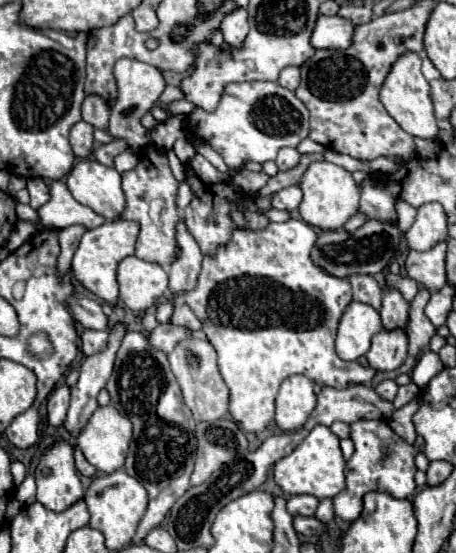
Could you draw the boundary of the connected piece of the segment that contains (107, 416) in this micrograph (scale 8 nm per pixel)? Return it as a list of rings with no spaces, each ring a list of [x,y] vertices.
[[[108,405],[96,409],[84,427],[84,433],[76,439],[76,445],[80,445],[84,457],[98,471],[114,473],[124,467],[130,439],[132,423]]]

